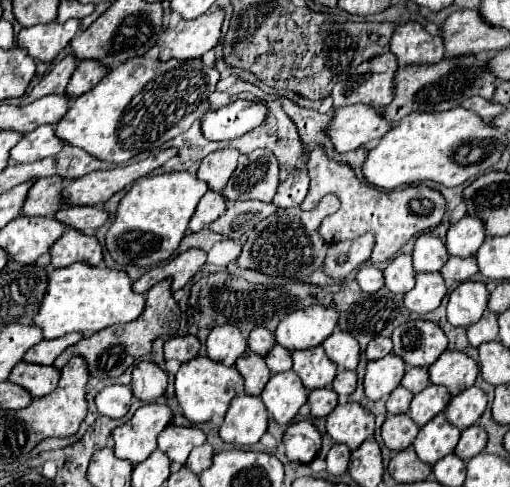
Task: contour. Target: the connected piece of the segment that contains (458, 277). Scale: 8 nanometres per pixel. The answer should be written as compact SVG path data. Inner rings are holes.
M451 256L445 266L441 268L441 276L445 278L447 284L453 282L467 282L477 274L477 262L475 258L455 258Z

